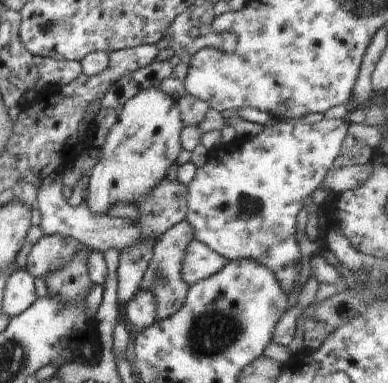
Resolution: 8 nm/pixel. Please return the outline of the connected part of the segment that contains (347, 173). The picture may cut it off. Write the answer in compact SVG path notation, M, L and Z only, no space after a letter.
M371 163L344 167L340 169L331 168L323 180L322 187L331 194L352 190L365 183L372 174Z

